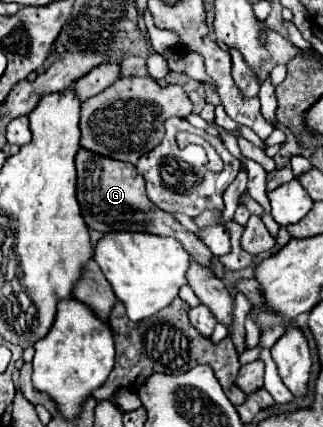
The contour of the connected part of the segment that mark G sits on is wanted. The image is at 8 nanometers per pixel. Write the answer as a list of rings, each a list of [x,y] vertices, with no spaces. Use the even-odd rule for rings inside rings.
[[[84,148],[78,152],[76,158],[76,170],[78,170],[78,202],[82,208],[82,216],[88,228],[98,230],[102,234],[108,232],[148,232],[158,236],[172,236],[182,242],[182,246],[194,256],[194,260],[202,266],[214,272],[214,256],[208,250],[208,246],[188,232],[174,216],[162,212],[160,208],[154,208],[146,196],[144,180],[138,174],[134,164],[110,160],[104,156],[94,156],[92,152],[86,152]]]

